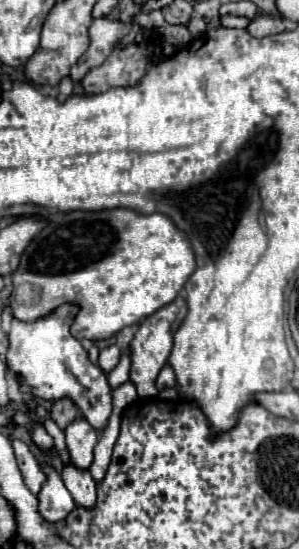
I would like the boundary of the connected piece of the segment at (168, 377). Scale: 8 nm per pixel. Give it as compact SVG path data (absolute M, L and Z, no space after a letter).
M165 364L161 368L161 372L159 372L157 380L155 380L155 386L157 386L157 390L165 390L165 388L175 386L175 372L173 372L173 368L169 364Z

